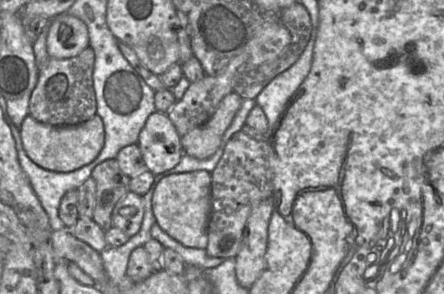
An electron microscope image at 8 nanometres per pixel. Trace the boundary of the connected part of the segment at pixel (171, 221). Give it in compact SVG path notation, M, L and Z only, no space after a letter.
M199 170L163 177L154 188L152 211L155 224L170 237L186 247L205 249L211 211L211 173Z

